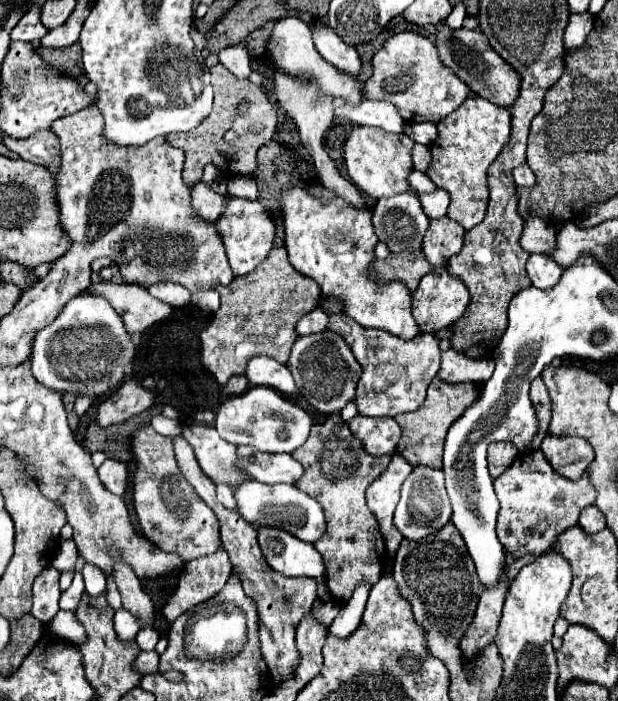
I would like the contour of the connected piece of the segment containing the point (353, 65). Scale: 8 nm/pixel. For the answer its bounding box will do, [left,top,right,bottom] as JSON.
[313,25,361,75]

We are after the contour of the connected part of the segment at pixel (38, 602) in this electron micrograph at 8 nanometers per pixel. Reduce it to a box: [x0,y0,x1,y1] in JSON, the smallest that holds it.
[31,567,61,623]

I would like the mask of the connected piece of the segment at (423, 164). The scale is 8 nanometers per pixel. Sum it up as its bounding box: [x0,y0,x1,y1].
[411,145,431,173]

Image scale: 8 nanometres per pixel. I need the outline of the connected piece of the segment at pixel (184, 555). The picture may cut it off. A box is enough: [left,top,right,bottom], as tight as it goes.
[131,425,219,561]

